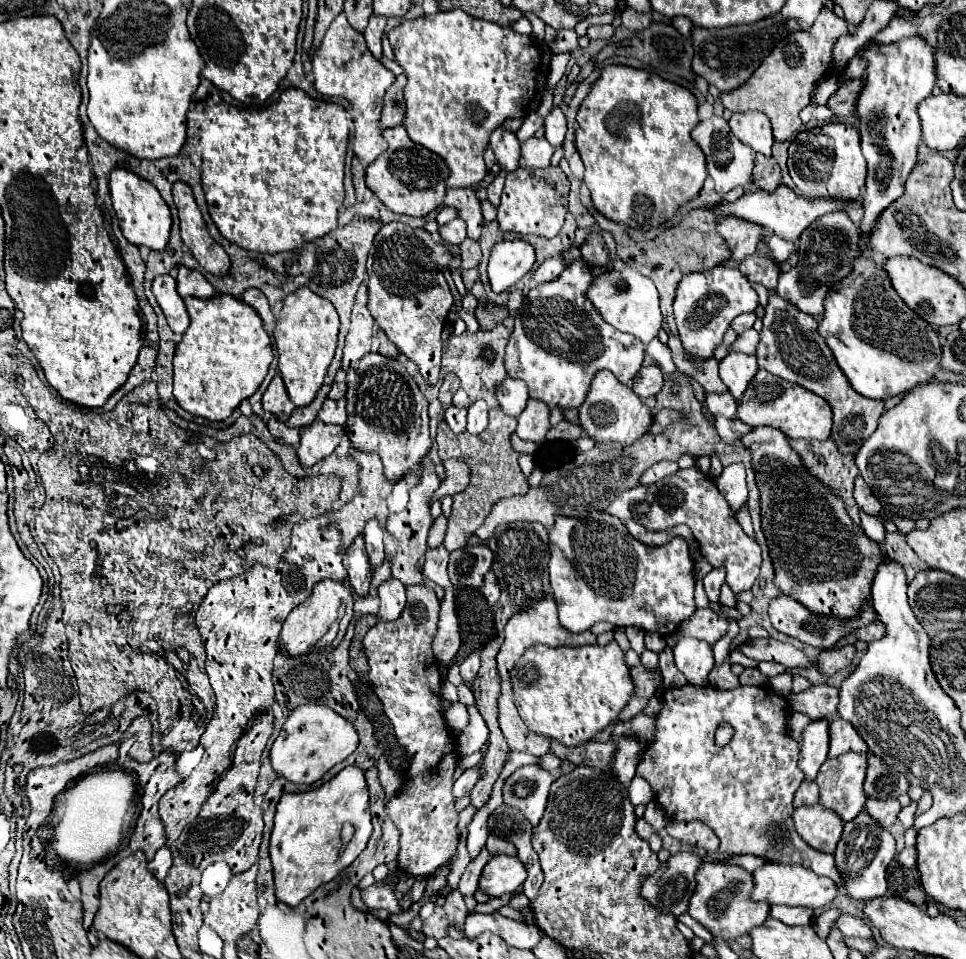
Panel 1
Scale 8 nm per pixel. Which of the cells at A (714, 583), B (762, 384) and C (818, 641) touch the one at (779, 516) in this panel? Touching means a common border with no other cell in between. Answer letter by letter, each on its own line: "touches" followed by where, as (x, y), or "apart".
A: apart
B: touches (774, 427)
C: touches (822, 614)

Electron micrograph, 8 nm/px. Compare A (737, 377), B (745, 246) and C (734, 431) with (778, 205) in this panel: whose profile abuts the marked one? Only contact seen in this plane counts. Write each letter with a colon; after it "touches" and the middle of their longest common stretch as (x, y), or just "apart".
A: apart
B: touches (746, 219)
C: apart

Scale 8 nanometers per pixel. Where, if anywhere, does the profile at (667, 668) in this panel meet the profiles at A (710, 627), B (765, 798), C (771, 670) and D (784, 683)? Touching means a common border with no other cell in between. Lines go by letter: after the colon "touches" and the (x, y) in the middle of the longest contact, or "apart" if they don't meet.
A: apart
B: touches (677, 686)
C: apart
D: apart

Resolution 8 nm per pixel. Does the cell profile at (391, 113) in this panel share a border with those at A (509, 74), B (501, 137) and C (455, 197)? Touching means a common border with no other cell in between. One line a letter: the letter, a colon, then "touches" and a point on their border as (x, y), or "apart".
A: touches (403, 98)
B: apart
C: apart

